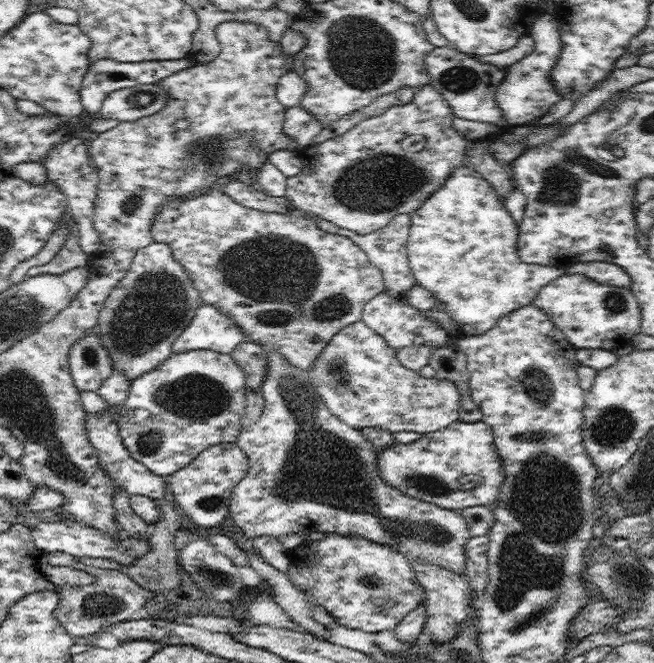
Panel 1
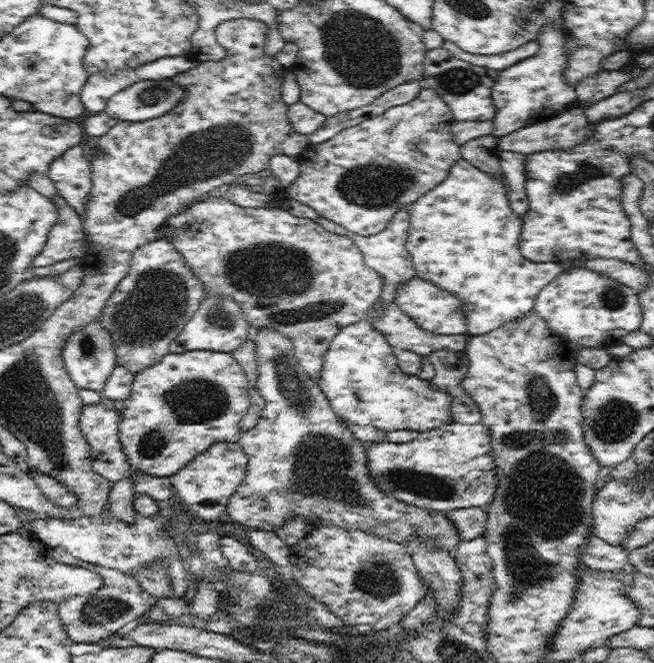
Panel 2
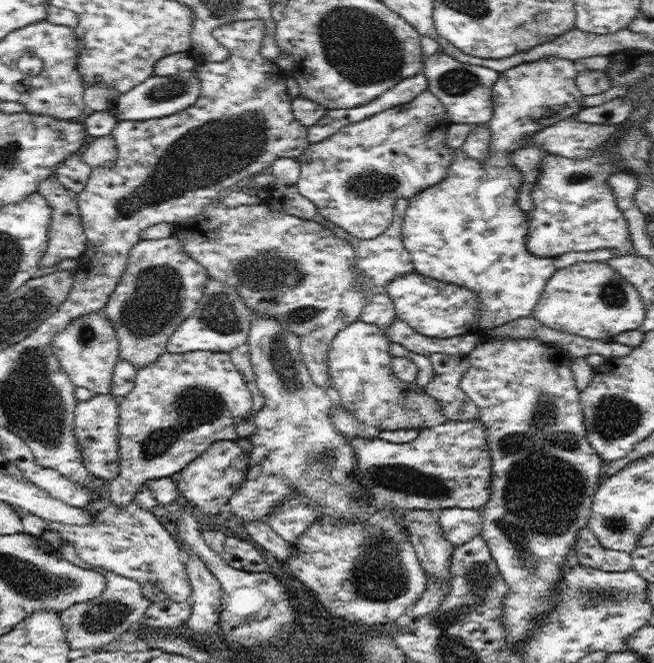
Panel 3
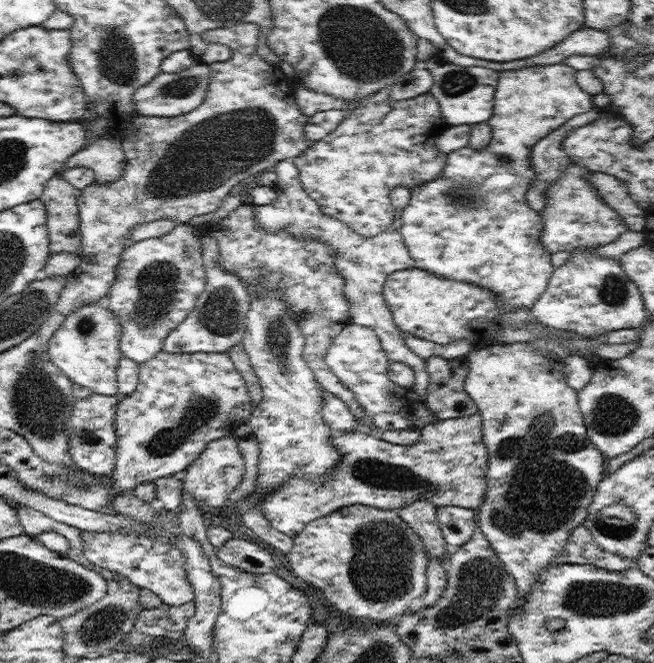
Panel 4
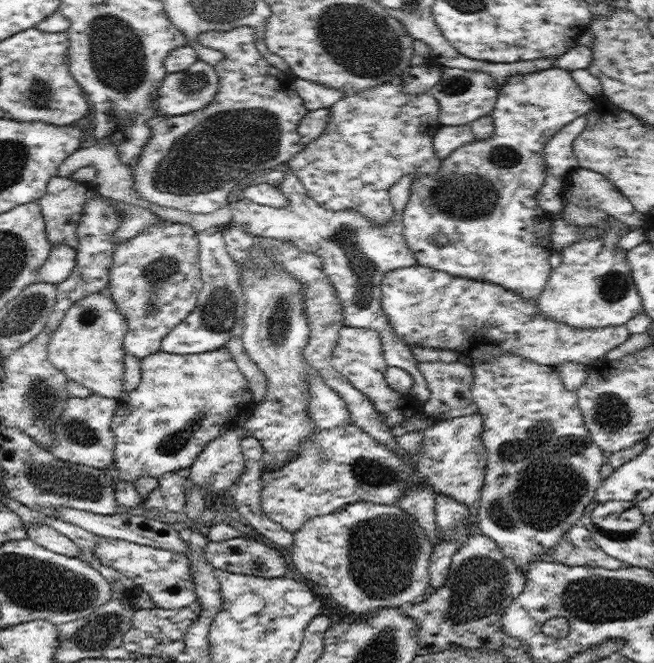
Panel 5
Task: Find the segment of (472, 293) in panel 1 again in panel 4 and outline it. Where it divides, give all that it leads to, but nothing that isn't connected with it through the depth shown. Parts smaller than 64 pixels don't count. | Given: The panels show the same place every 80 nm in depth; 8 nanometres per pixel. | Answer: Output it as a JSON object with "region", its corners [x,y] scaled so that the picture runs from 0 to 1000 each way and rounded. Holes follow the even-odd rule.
{"region":[[[859,94],[763,110],[754,173],[748,181],[754,193],[751,213],[735,225],[709,222],[687,229],[674,264],[628,287],[628,300],[615,321],[613,353],[635,404],[664,416],[742,434],[743,440],[758,446],[758,465],[766,468],[765,472],[789,471],[795,465],[812,468],[824,454],[849,404],[843,385],[832,380],[826,368],[830,347],[827,320],[817,317],[806,303],[806,290],[820,265],[812,255],[812,229],[820,216],[855,195],[858,187],[910,161],[907,145],[884,130],[879,109],[872,98]]]}

